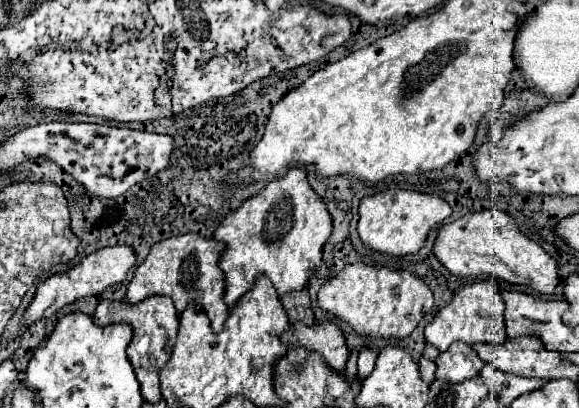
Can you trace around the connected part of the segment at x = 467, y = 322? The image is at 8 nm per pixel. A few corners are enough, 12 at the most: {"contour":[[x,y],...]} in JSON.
{"contour":[[496,279],[454,291],[424,329],[446,351],[500,345],[504,299]]}

